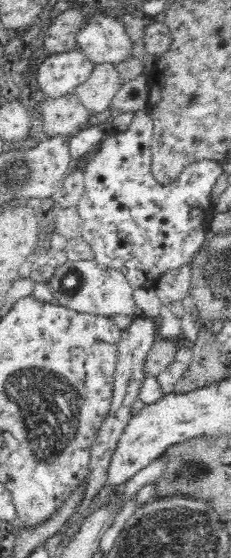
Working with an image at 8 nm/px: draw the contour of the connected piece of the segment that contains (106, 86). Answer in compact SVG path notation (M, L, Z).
M98 64L94 65L89 78L76 86L73 92L91 112L104 112L111 108L110 104L121 82L115 65Z

